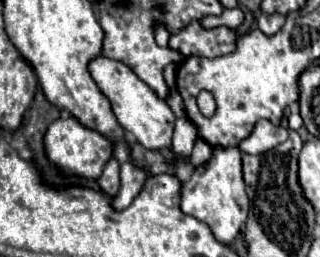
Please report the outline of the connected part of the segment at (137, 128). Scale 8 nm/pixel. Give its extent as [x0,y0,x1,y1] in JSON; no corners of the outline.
[90,56,176,150]

